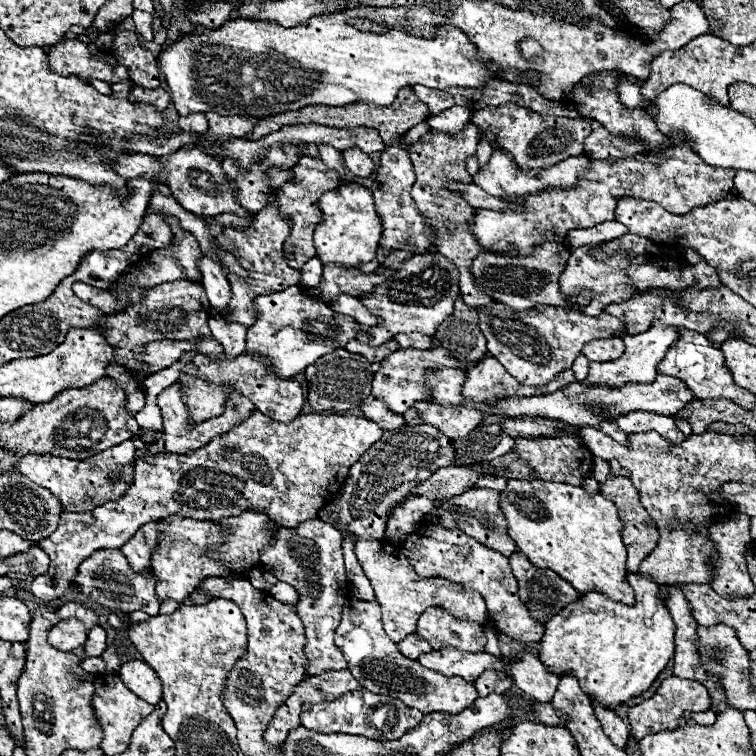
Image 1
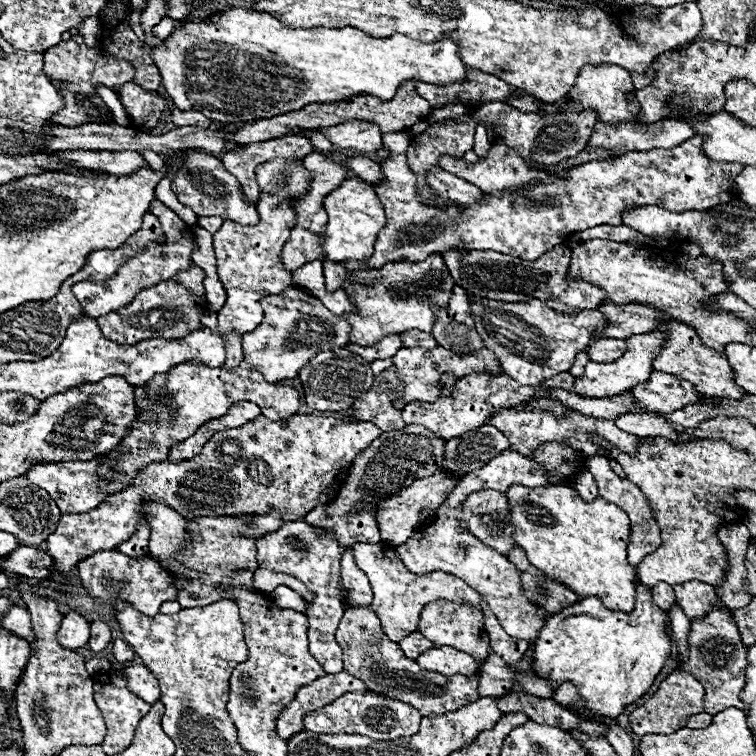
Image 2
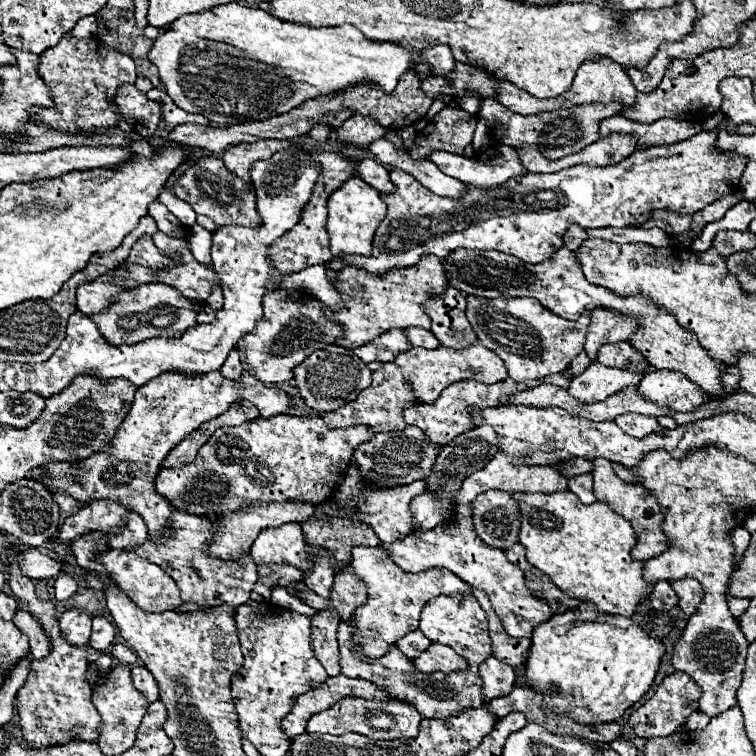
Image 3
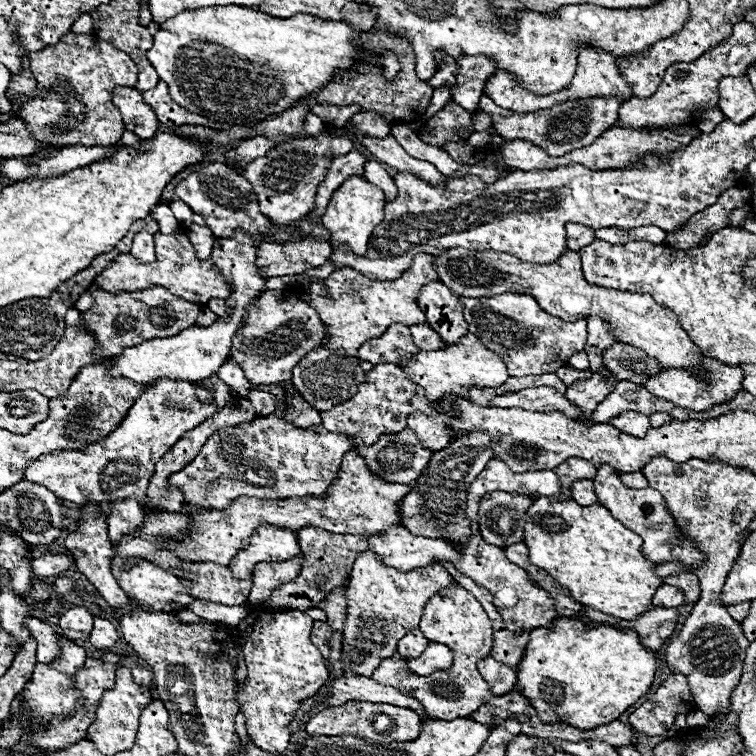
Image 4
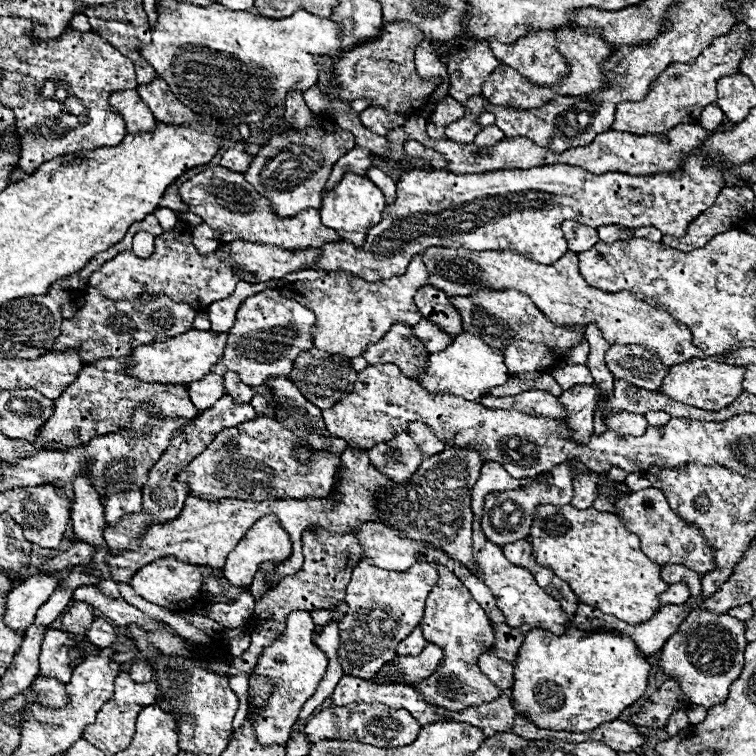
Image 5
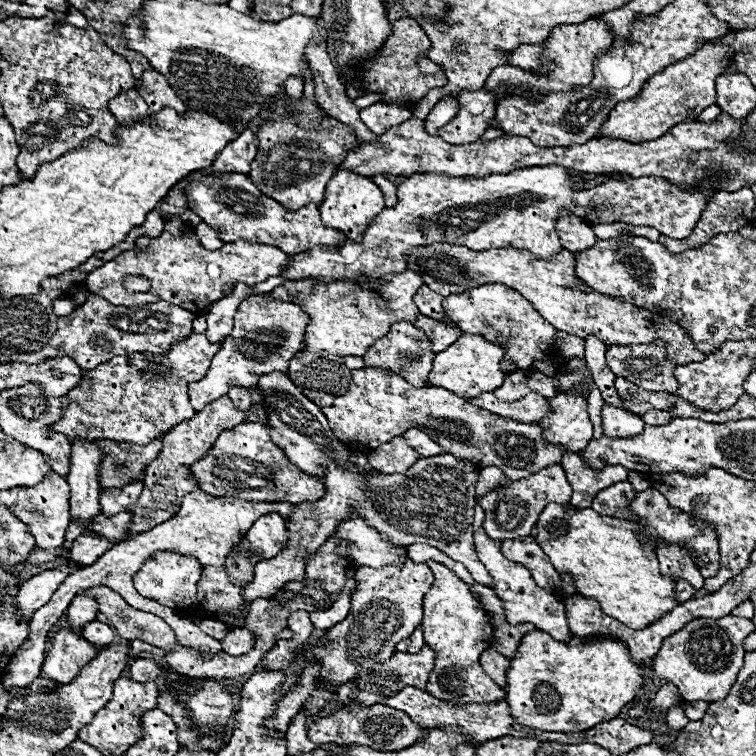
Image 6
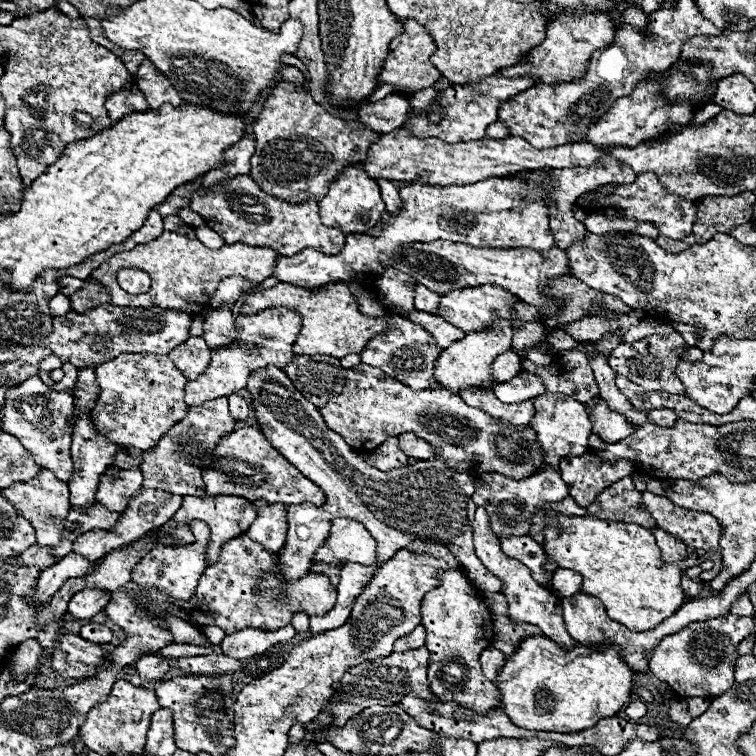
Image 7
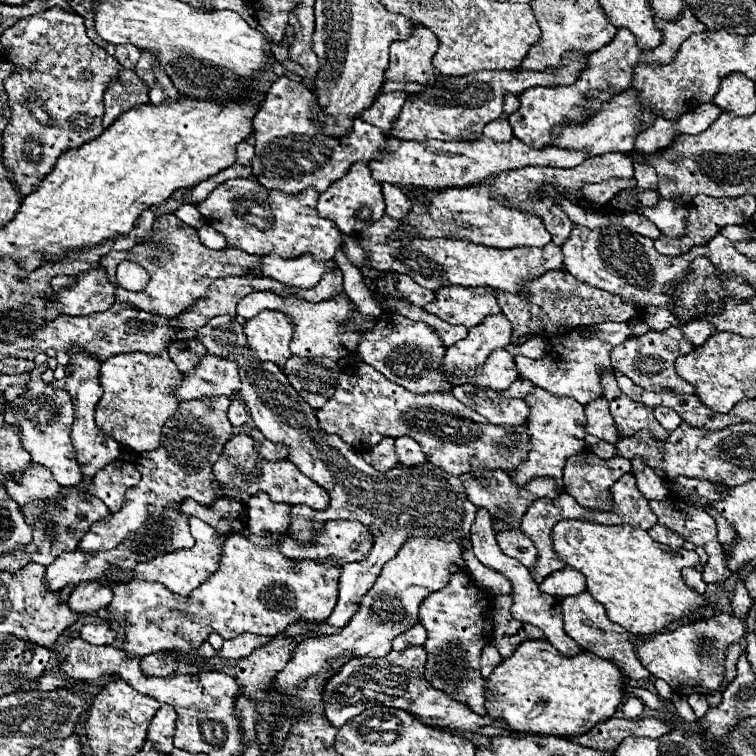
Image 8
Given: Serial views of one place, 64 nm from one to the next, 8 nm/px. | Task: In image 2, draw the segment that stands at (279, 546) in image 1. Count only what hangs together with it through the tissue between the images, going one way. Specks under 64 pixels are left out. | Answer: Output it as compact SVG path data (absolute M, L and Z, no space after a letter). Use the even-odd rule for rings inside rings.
M286 522L276 532L264 534L258 542L258 566L266 570L274 570L278 574L292 576L300 580L308 590L314 592L314 600L308 602L306 618L308 618L308 650L318 660L324 672L336 674L342 672L342 648L334 640L334 632L344 614L342 602L342 584L340 584L340 546L334 540L334 532L318 532L318 528L306 522Z

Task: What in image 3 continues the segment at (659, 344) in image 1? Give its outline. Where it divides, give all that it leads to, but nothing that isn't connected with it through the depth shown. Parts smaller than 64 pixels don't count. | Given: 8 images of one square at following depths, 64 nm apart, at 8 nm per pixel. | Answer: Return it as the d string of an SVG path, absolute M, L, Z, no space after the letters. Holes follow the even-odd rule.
M594 362L580 376L572 378L568 392L574 398L592 404L606 400L606 396L618 392L618 388L626 388L626 384L640 384L642 376L644 372L636 370L632 364L628 364L626 368L610 368Z

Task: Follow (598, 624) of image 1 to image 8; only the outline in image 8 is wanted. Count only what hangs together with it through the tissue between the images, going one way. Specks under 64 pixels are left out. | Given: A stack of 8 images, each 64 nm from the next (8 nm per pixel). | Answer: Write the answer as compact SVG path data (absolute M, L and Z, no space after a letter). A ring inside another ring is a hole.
M526 640L510 658L502 660L502 664L498 664L492 676L486 680L486 688L492 692L492 696L486 700L486 710L490 718L506 720L506 724L516 732L534 732L542 736L580 736L616 712L616 708L624 702L624 682L626 676L612 660L600 658L588 650L582 650L576 656L562 656L552 644L548 644L548 640Z

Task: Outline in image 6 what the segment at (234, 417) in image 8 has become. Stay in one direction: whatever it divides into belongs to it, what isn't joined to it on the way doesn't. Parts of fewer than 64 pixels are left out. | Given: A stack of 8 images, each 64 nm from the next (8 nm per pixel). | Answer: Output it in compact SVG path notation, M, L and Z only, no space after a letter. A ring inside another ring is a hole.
M234 386L234 388L230 388L228 396L232 398L232 402L234 402L236 408L248 410L248 408L252 406L252 396L250 396L250 392L248 392L246 388L238 388L238 386Z

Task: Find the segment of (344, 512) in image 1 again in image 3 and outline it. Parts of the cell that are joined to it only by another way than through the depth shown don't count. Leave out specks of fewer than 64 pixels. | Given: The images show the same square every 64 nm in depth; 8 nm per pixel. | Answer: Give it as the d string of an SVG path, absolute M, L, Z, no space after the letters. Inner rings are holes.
M406 426L402 432L378 432L370 442L356 448L354 458L360 470L362 480L374 488L394 488L404 486L414 480L426 478L436 464L436 456L440 452L438 444L430 444L426 434L420 428ZM320 504L314 512L314 518L302 524L306 542L334 550L338 560L336 570L344 568L350 562L352 546L378 546L380 540L370 530L368 524L362 524L358 518L344 518L344 510L338 504Z

